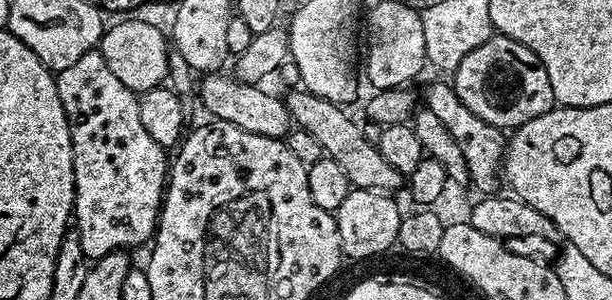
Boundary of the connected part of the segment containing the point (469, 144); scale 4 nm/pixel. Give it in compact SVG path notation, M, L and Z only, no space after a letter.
M449 81L434 82L427 88L424 106L441 120L444 128L448 128L448 132L452 132L456 144L460 144L460 152L464 152L464 160L468 160L468 172L473 189L482 190L478 192L486 196L499 193L498 178L500 182L500 171L504 166L508 141L503 130L499 126L480 120L480 116L475 116L468 108L464 108L464 104L460 104L460 96L456 96Z

